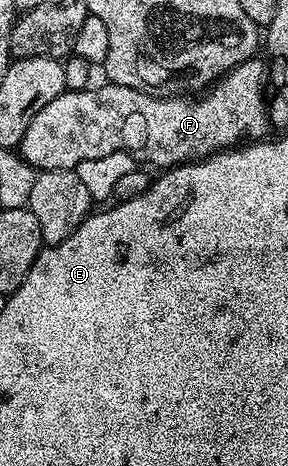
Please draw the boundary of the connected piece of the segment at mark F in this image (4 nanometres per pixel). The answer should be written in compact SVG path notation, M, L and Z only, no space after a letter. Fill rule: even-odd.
M260 59L238 63L199 95L153 95L121 85L103 84L97 89L89 87L59 93L46 103L46 107L42 107L42 111L38 111L38 115L34 115L34 119L30 119L30 127L26 127L26 135L22 135L18 146L18 153L25 163L36 171L75 170L76 165L83 161L102 159L115 153L131 153L137 162L149 161L157 165L157 170L163 171L176 165L188 165L191 161L202 161L213 153L223 153L225 149L239 146L245 138L255 143L269 136L266 97L264 101L264 65Z

